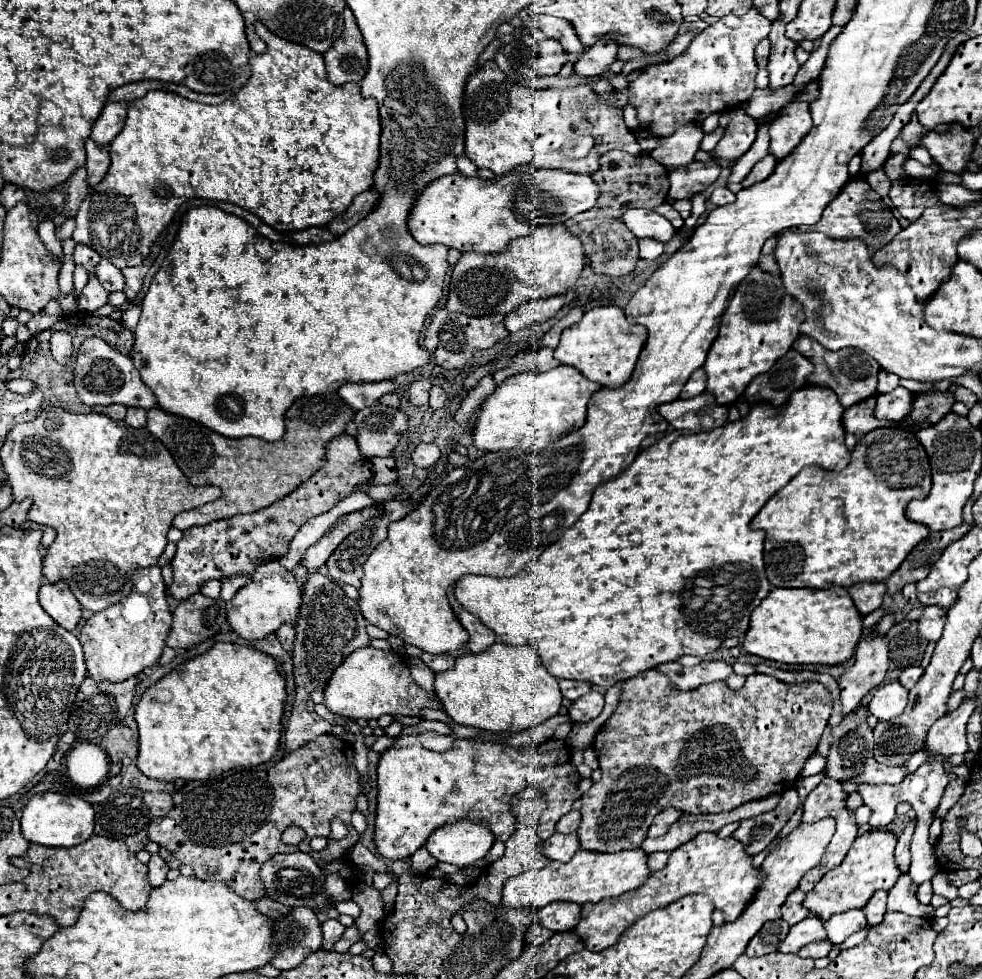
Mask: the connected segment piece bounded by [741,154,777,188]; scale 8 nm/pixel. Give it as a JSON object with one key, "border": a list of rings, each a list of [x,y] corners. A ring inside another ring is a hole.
{"border":[[[767,154],[765,158],[761,158],[761,160],[753,166],[753,170],[749,172],[749,176],[741,182],[741,186],[747,188],[747,186],[751,186],[751,184],[757,184],[757,182],[765,180],[765,178],[775,170],[775,164],[777,164],[777,158],[775,158],[773,154]]]}

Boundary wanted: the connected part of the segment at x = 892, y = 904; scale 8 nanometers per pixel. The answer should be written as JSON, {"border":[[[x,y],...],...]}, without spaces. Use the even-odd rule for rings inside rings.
{"border":[[[899,878],[897,886],[889,892],[889,900],[887,900],[887,908],[889,910],[899,910],[905,912],[909,916],[919,916],[919,918],[933,918],[935,910],[931,906],[921,906],[917,902],[917,898],[913,896],[913,892],[903,892],[909,888],[903,888],[903,884],[911,884],[911,878]]]}

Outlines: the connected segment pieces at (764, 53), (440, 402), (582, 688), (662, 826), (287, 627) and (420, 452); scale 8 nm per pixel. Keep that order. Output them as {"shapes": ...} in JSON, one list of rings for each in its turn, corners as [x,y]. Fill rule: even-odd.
{"shapes":[[[[765,38],[765,40],[761,40],[761,44],[755,48],[755,60],[757,60],[759,68],[765,68],[765,66],[767,66],[769,48],[771,48],[771,44],[769,44],[769,40],[767,40],[767,38]]],[[[433,386],[429,406],[445,406],[445,404],[447,404],[447,392],[441,386]]],[[[559,680],[559,686],[561,686],[563,696],[569,698],[571,702],[581,698],[583,694],[587,694],[591,690],[589,682],[577,682],[577,680]]],[[[667,808],[667,810],[663,810],[661,814],[655,816],[655,820],[653,820],[651,828],[649,828],[649,836],[651,836],[651,838],[663,836],[663,834],[667,832],[667,828],[669,828],[677,818],[681,818],[681,816],[683,816],[683,812],[677,810],[677,808]]],[[[283,624],[279,630],[277,630],[277,638],[281,642],[281,646],[291,654],[293,652],[293,640],[295,640],[295,628],[291,624]]],[[[419,444],[411,454],[415,466],[421,466],[421,468],[433,466],[439,460],[439,456],[441,456],[441,450],[435,444]]]]}

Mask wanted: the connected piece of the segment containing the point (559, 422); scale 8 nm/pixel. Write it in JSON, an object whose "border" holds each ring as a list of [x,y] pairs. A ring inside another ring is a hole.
{"border":[[[557,366],[545,374],[515,374],[497,386],[483,402],[477,428],[473,432],[475,446],[487,452],[511,448],[539,450],[583,426],[587,402],[599,388],[599,384],[587,380],[571,366]]]}

